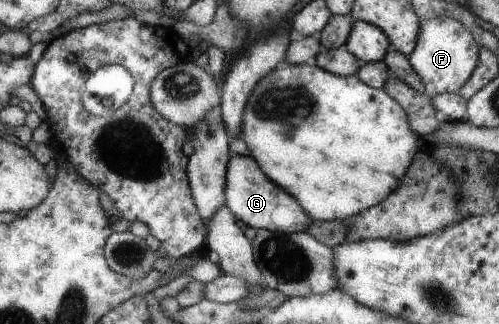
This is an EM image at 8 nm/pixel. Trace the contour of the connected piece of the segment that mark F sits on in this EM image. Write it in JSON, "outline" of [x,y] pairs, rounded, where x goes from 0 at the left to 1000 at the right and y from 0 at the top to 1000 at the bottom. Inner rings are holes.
{"outline":[[[872,52],[844,65],[844,102],[834,148],[818,182],[828,216],[848,250],[852,287],[874,296],[920,284],[952,222],[960,173],[962,145],[938,83],[904,52]]]}

